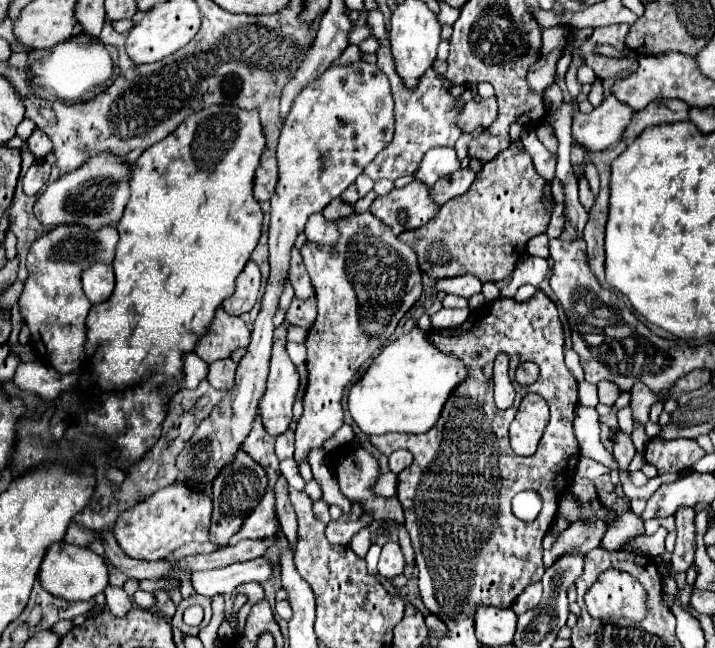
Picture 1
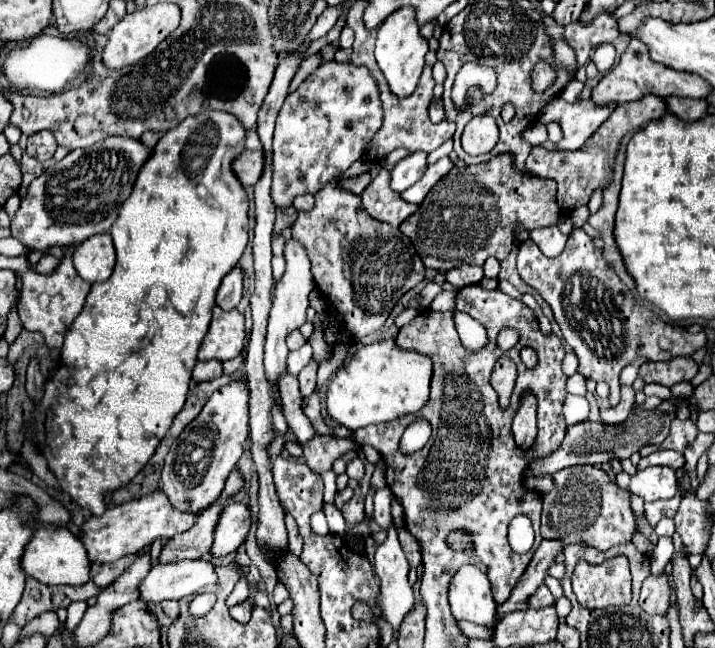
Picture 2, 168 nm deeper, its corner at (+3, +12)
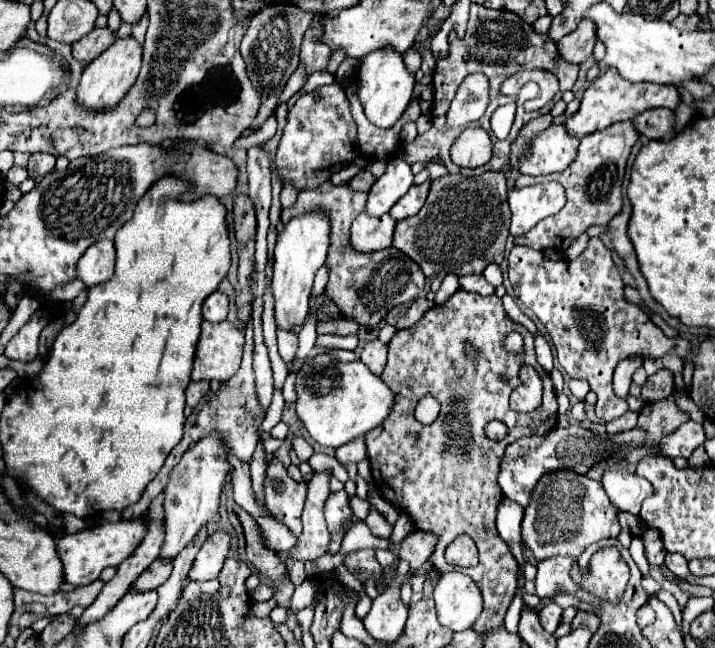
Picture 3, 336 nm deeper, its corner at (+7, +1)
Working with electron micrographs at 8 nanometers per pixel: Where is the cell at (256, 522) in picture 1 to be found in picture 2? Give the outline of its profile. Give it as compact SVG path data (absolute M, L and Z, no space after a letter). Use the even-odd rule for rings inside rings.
M228 502L220 514L220 522L214 532L212 554L226 556L234 552L246 540L250 524L250 506L246 502Z

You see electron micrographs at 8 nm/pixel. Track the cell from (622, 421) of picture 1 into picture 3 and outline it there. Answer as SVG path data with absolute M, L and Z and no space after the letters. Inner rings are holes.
M590 239L588 249L574 261L550 261L542 259L542 253L530 247L512 247L508 257L508 277L514 289L514 295L542 321L546 327L546 333L552 339L552 345L556 349L556 357L560 367L572 377L572 379L584 379L590 383L590 389L598 395L596 401L596 415L602 421L612 421L628 411L628 405L624 399L618 399L610 387L610 379L614 373L614 367L620 359L626 357L662 357L664 353L674 353L678 357L690 355L690 343L682 337L666 337L650 319L648 315L628 303L622 295L624 285L618 273L618 267L612 259L612 253L604 247L602 239Z

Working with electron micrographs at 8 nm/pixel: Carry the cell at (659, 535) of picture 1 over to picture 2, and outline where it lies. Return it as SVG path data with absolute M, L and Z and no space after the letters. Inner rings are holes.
M578 464L556 472L554 482L556 488L542 494L542 538L562 540L566 544L586 542L602 552L632 542L638 526L630 508L630 494L612 482L604 470L590 464Z

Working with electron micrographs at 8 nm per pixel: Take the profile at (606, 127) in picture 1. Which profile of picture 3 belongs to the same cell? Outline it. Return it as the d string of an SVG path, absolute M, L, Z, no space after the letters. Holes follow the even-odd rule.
M550 125L532 139L530 159L520 155L518 171L522 175L548 175L564 171L574 161L578 143L580 141L576 137L568 135L564 125Z

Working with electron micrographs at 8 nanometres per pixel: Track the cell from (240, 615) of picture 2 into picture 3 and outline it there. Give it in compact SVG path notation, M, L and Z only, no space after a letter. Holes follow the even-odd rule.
M270 599L270 601L264 601L264 603L252 603L252 613L254 615L258 615L258 617L268 617L270 615L270 611L276 607L278 603L274 601L274 599Z

